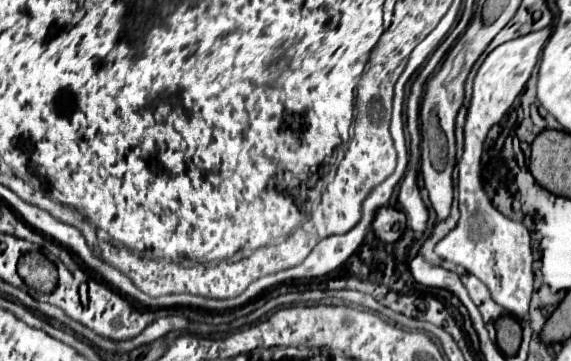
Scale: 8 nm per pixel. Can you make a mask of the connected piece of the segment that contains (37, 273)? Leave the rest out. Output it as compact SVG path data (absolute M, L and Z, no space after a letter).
M28 252L18 262L18 274L26 286L34 292L52 294L58 284L56 264L50 262L42 252Z

